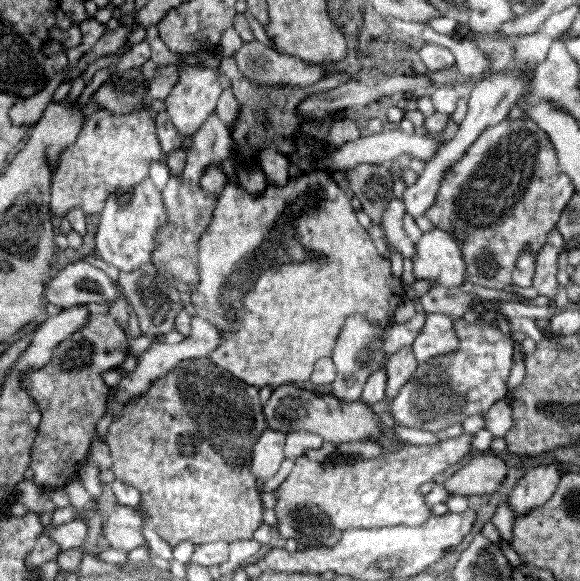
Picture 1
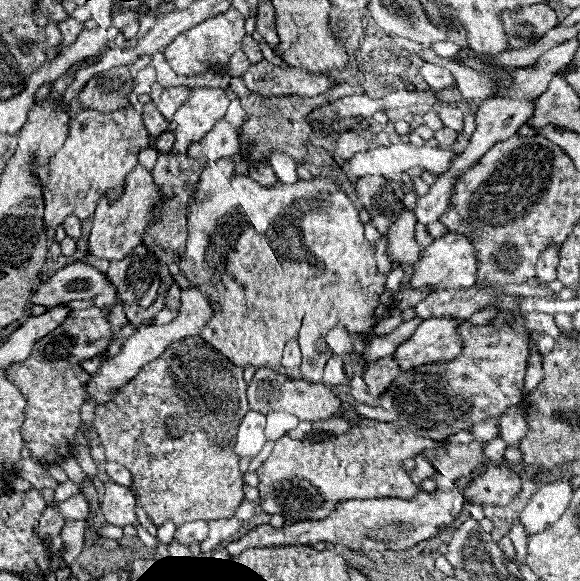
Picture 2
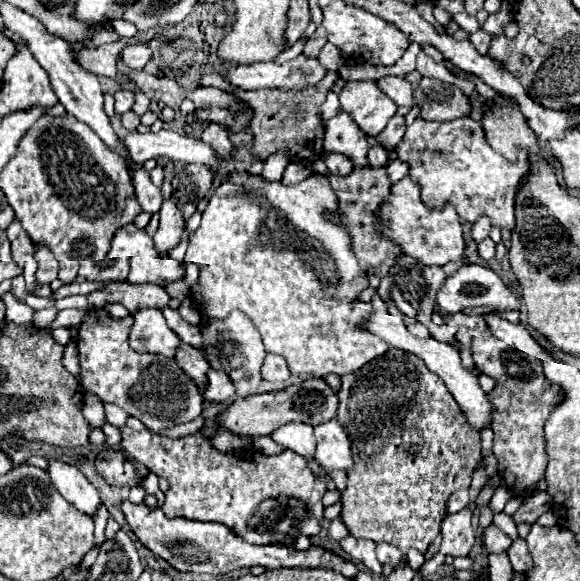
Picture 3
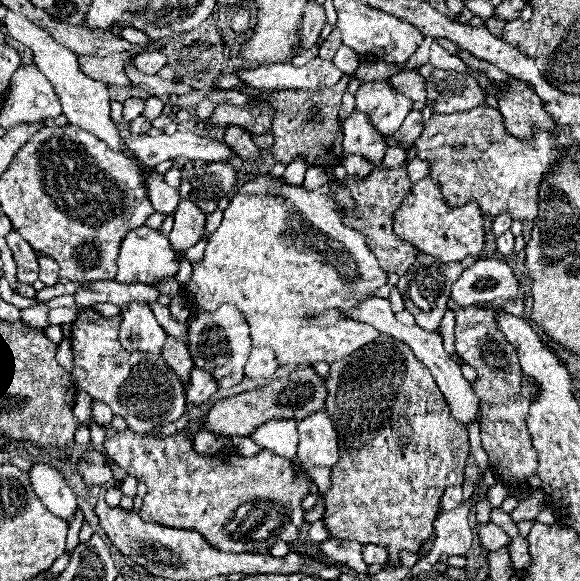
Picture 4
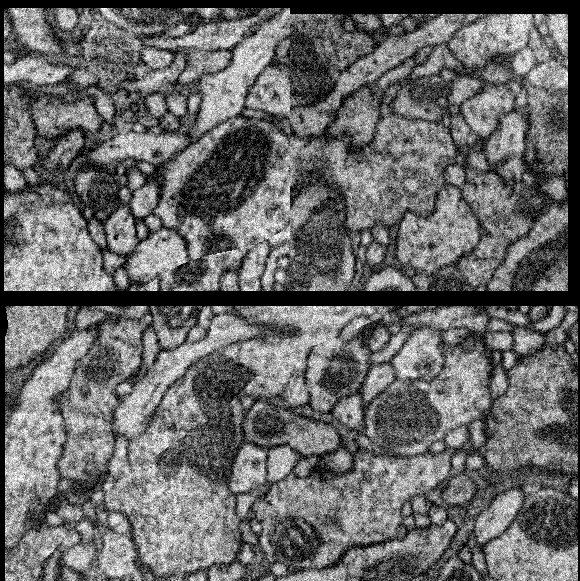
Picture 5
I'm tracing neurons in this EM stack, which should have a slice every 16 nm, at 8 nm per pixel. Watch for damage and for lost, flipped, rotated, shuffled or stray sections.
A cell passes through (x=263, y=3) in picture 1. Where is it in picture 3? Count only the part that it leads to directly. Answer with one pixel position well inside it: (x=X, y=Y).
(x=298, y=17)

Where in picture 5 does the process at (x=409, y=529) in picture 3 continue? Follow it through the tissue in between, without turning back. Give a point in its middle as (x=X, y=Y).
(x=168, y=477)

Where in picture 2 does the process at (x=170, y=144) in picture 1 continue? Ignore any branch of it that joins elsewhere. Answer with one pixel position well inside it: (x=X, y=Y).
(x=157, y=126)

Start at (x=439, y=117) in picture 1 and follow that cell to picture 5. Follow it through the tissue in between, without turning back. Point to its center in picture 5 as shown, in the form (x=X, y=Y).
(x=169, y=122)

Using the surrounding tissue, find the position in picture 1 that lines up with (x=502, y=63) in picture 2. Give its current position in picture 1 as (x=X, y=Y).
(x=502, y=32)

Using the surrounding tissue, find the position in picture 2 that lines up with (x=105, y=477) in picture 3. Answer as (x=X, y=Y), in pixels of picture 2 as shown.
(x=509, y=496)

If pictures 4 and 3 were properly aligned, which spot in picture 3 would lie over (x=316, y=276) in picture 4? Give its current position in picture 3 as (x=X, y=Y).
(x=294, y=278)

